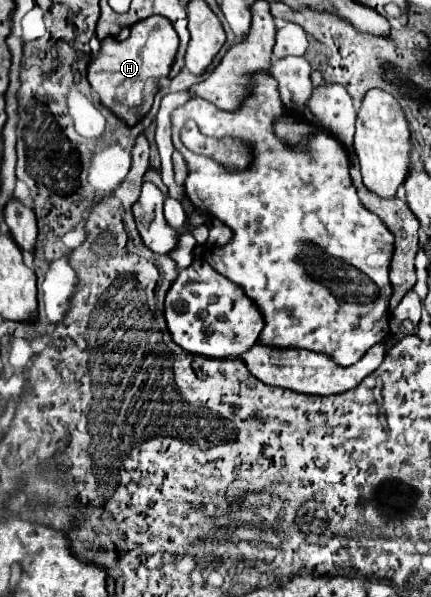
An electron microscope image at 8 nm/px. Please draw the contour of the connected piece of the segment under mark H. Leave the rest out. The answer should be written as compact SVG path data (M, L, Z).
M149 16L129 26L127 40L107 36L101 42L99 54L93 54L87 62L87 80L103 106L127 124L133 124L149 112L153 96L159 90L159 78L169 74L177 46L179 38L173 24L165 16Z

